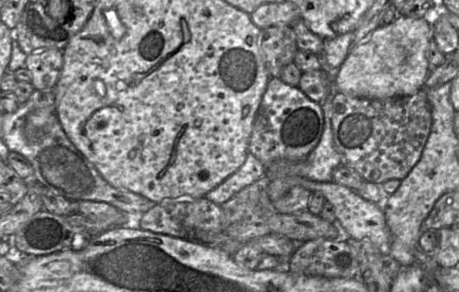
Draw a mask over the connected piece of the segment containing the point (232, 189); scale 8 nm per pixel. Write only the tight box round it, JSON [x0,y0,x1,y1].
[205,152,267,206]

